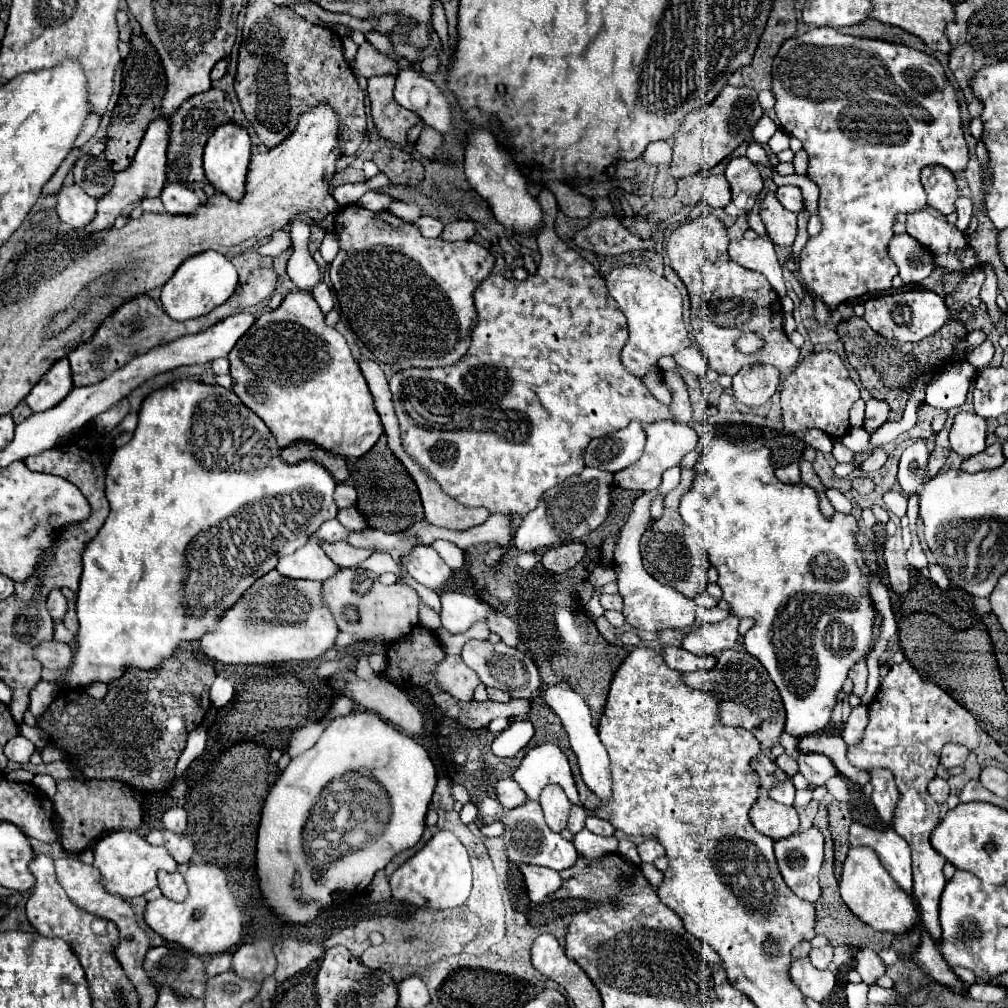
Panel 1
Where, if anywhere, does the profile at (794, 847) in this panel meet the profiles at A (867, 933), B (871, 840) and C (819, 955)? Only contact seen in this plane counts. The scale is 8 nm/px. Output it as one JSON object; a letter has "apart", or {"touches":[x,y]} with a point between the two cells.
{"A":{"touches":[823,841]},"B":"apart","C":"apart"}

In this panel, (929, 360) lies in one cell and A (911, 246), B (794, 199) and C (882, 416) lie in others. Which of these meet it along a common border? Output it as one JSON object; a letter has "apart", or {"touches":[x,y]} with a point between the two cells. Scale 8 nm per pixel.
{"A":"apart","B":"apart","C":{"touches":[884,401]}}

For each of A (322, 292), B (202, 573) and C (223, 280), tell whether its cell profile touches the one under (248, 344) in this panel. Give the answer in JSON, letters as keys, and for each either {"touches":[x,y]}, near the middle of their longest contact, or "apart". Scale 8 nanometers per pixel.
{"A":{"touches":[317,304]},"B":{"touches":[258,417]},"C":"apart"}

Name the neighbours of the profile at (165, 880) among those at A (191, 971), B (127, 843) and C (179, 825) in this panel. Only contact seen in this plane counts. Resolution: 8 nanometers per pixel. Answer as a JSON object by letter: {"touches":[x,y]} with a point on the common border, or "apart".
{"A":"apart","B":{"touches":[164,871]},"C":"apart"}

